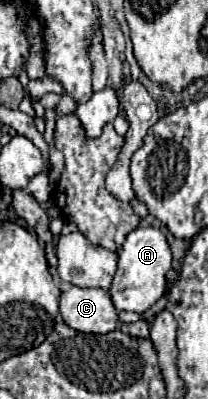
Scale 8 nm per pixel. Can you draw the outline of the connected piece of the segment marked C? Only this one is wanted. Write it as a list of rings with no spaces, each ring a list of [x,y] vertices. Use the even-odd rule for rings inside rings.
[[[71,286],[61,294],[61,316],[77,332],[107,334],[117,328],[117,310],[103,288]]]

